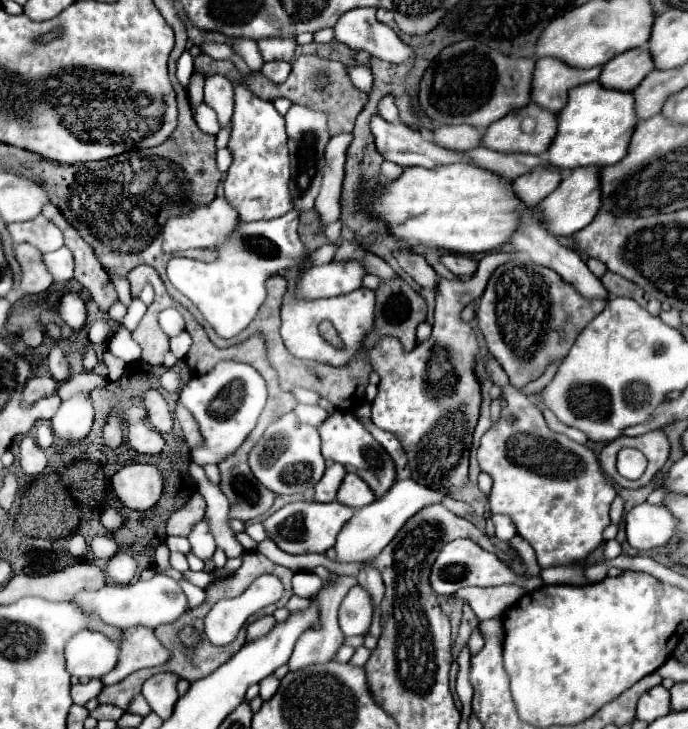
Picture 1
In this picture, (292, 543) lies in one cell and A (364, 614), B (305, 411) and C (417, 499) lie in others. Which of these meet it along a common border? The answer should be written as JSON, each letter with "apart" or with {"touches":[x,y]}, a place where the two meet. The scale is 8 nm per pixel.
{"A":"apart","B":"apart","C":{"touches":[342,528]}}

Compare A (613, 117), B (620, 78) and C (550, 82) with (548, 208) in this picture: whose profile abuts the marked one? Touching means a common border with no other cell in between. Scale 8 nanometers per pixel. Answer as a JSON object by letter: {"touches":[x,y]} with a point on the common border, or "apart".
{"A":{"touches":[583,166]},"B":"apart","C":"apart"}

